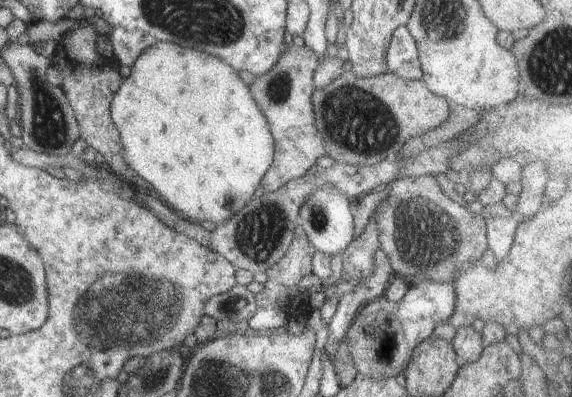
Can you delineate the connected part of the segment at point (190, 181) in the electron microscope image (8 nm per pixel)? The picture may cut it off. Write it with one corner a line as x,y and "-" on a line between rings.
169,41
155,43
140,53
131,65
130,75
123,80
122,85
112,98
110,111
111,118
121,137
124,159
132,168
132,171
135,171
144,181
147,181
155,189
155,195
164,203
175,209
183,218
199,224
202,221
213,221
218,225
220,222
228,221
228,218
232,217
238,209
242,209
252,200
264,174
270,169
276,153
275,141
267,117
260,109
255,97
252,97
248,85
240,79
240,73
234,71
228,63
224,63
223,59
215,55

